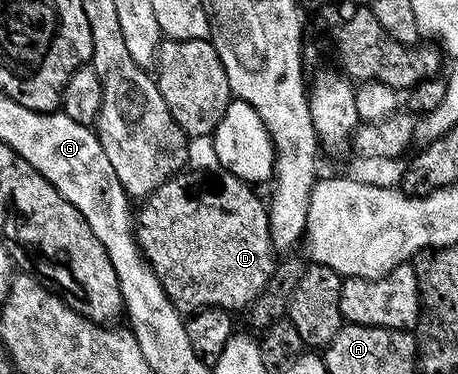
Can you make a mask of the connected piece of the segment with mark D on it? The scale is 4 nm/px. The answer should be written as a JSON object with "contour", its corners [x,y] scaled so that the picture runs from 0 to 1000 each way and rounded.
{"contour":[[[391,463],[378,468],[371,479],[360,479],[356,489],[330,511],[319,524],[310,553],[299,556],[297,564],[297,636],[301,644],[301,660],[310,671],[312,687],[319,690],[319,701],[328,706],[328,717],[336,722],[336,730],[349,762],[358,773],[358,783],[367,783],[371,802],[386,816],[389,829],[400,837],[421,837],[426,832],[439,832],[445,821],[480,821],[487,832],[504,837],[517,834],[517,821],[528,826],[544,824],[546,813],[561,799],[563,789],[579,773],[581,754],[592,730],[596,730],[603,711],[603,674],[594,644],[590,642],[590,567],[583,545],[561,521],[557,503],[548,492],[539,489],[533,479],[520,479],[500,463],[476,463],[467,479],[467,500],[459,489],[441,489],[441,479],[432,468],[406,468],[408,463]]]}

